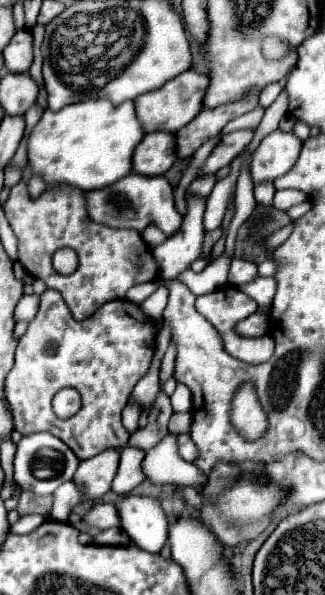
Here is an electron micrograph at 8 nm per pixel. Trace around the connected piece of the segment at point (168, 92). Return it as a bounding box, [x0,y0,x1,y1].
[133,71,209,133]

